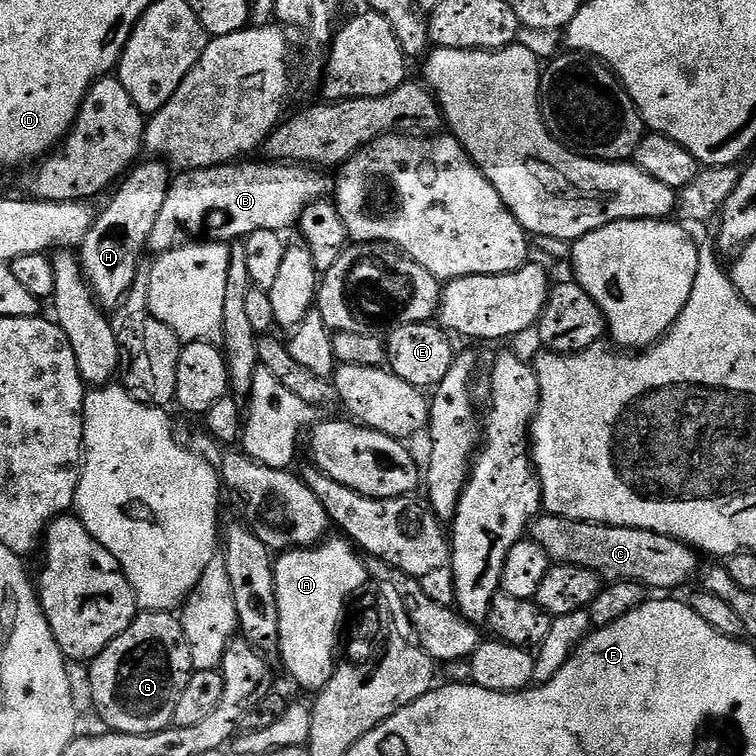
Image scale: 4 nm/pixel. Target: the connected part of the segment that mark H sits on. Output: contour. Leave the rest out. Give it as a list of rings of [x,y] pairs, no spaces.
[[[150,158],[146,162],[146,164],[137,163],[119,181],[118,187],[111,193],[112,201],[104,209],[99,209],[90,234],[86,234],[86,242],[82,242],[78,249],[84,276],[88,280],[88,285],[92,287],[92,294],[97,304],[105,310],[119,309],[124,295],[130,290],[130,286],[134,286],[134,278],[146,256],[150,230],[154,230],[154,222],[158,219],[158,213],[162,210],[162,205],[166,202],[166,194],[172,185],[173,173],[163,159]]]

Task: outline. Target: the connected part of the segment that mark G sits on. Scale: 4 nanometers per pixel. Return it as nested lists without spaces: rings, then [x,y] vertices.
[[[141,611],[136,621],[127,628],[102,654],[91,661],[88,672],[88,688],[92,691],[92,704],[100,715],[105,729],[122,734],[154,734],[163,728],[173,727],[174,710],[186,682],[190,682],[194,671],[190,658],[190,646],[186,642],[184,628],[171,612]]]

